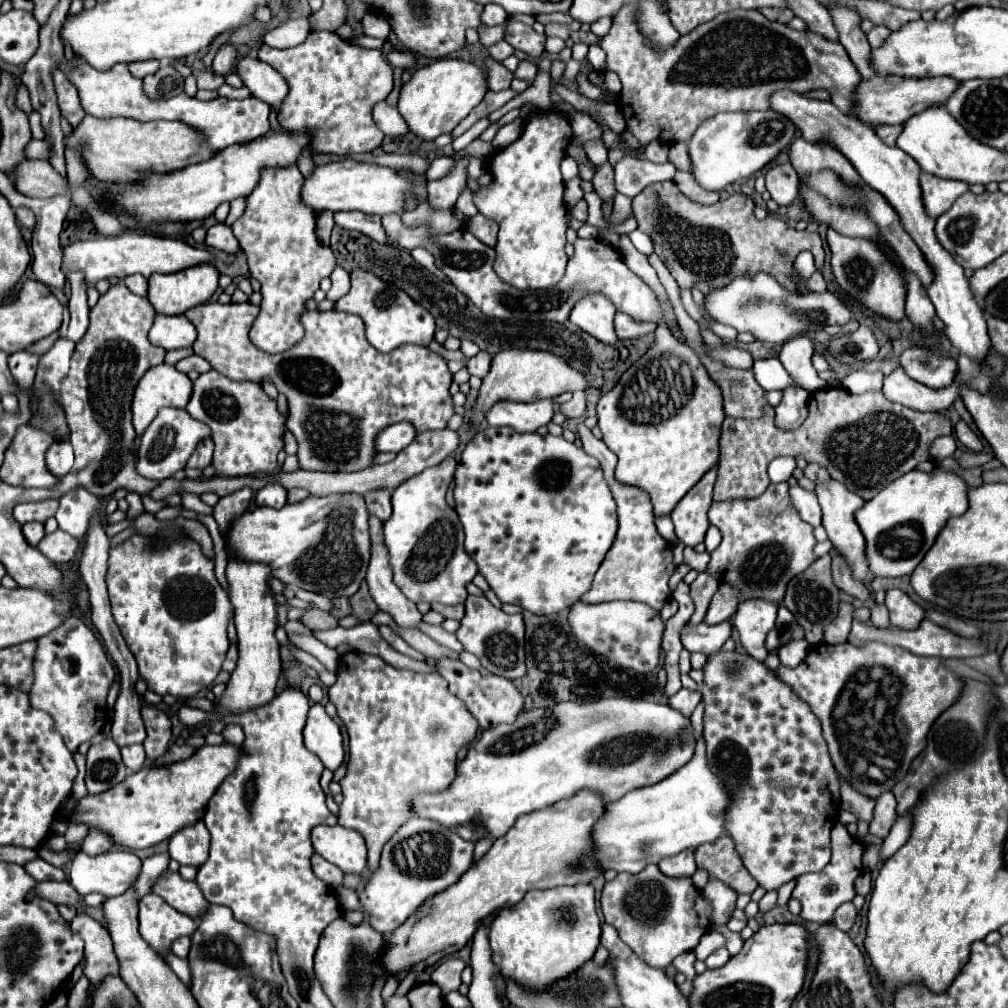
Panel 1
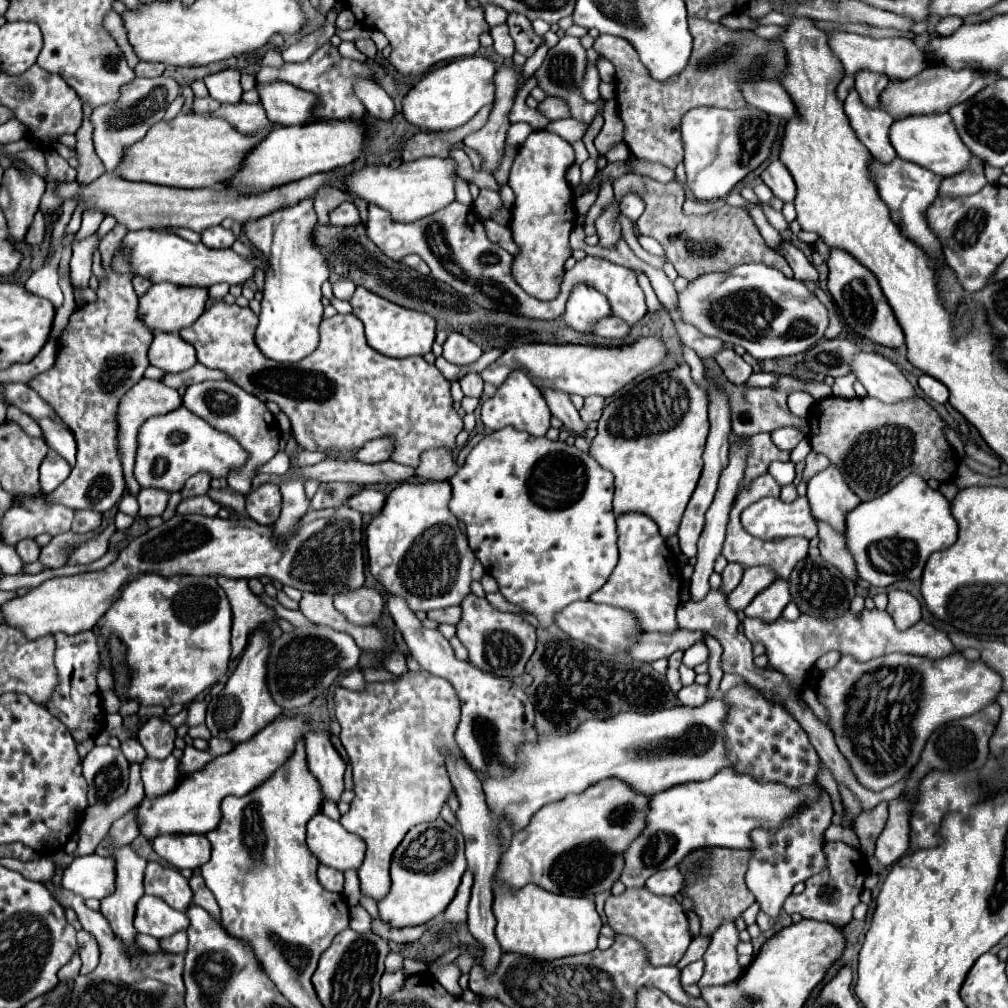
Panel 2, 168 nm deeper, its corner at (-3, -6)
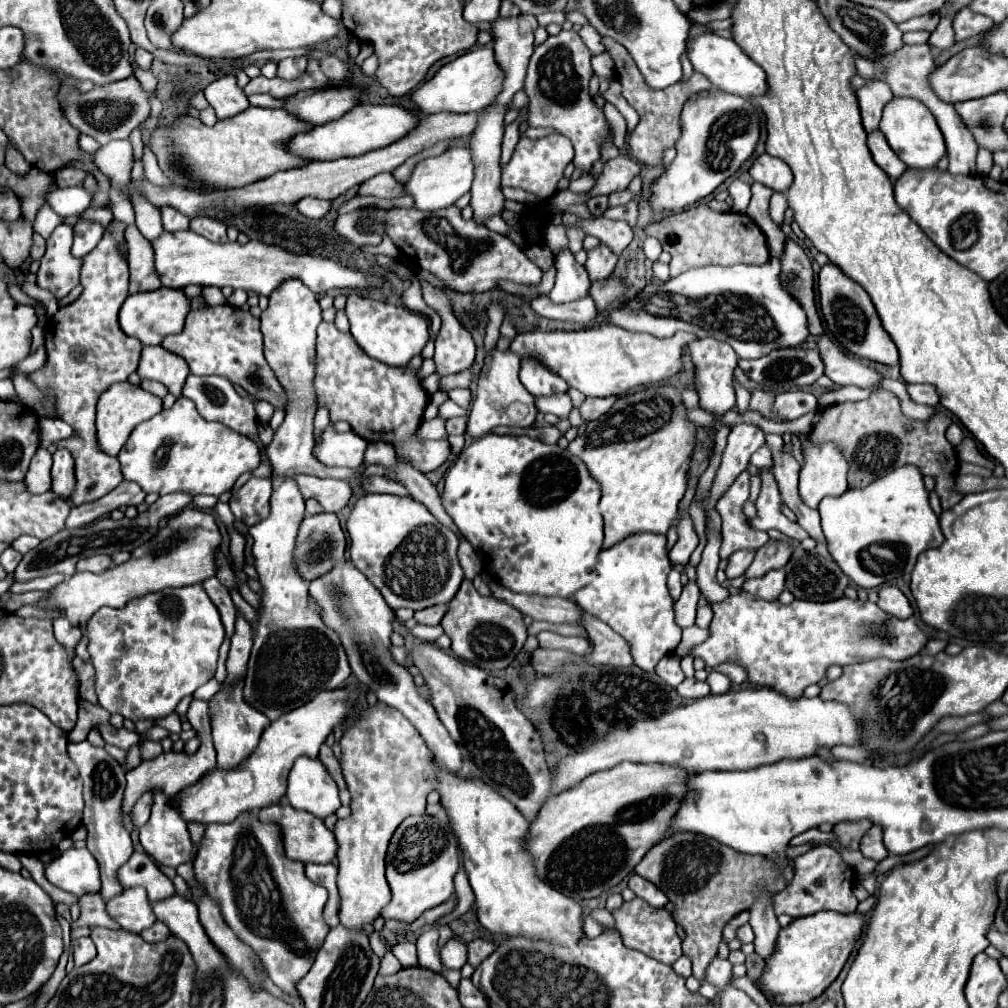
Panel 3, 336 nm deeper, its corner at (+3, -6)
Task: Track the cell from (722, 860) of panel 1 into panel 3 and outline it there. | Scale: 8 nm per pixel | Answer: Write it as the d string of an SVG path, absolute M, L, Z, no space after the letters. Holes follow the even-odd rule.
M675 834L669 836L667 840L663 840L663 844L659 842L657 846L653 846L647 856L635 866L635 872L647 880L651 880L653 884L657 884L663 892L667 892L667 898L675 904L675 922L681 924L685 928L685 940L683 940L683 954L687 954L693 962L693 976L697 980L703 982L705 976L705 968L709 966L711 958L717 952L717 946L721 942L721 932L725 928L725 924L739 912L749 910L749 906L753 904L753 894L759 886L759 880L767 880L769 888L773 892L781 892L785 888L783 876L777 876L777 872L771 870L771 864L767 862L765 856L747 856L743 852L735 852L733 848L727 848L723 844L719 844L717 840L711 840L707 836L697 836L697 834Z

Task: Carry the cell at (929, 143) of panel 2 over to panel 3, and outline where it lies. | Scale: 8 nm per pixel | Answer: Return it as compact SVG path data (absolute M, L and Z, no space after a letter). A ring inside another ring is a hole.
M893 98L883 110L883 120L879 124L879 130L885 134L893 152L909 168L919 168L919 170L933 168L947 154L947 146L945 146L939 126L937 126L935 116L931 114L931 110L927 106L923 106L915 98Z

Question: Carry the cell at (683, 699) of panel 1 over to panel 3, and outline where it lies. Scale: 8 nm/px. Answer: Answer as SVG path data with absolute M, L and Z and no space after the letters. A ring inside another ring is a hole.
M695 678L691 680L683 680L679 686L677 686L677 694L681 698L703 698L703 696L709 696L709 684L707 682L699 682Z

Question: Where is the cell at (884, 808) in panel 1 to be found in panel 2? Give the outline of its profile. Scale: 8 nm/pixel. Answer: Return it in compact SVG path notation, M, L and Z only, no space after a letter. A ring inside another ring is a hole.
M879 802L873 810L861 812L855 820L853 820L853 830L859 838L859 850L865 856L873 856L875 850L875 840L881 834L881 828L885 826L887 820L887 802Z

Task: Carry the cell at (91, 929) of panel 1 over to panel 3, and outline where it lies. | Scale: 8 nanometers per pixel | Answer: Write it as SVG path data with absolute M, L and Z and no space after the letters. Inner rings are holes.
M79 938L75 942L75 952L73 952L75 966L83 966L83 964L91 962L95 958L95 954L97 954L95 946L93 946L93 942L89 938Z

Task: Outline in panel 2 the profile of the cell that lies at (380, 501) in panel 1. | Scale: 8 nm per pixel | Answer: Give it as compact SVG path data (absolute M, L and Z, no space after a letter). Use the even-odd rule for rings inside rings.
M359 488L355 494L351 494L349 498L347 498L347 502L345 502L349 508L355 508L357 512L361 512L361 514L371 514L371 516L375 516L381 508L383 508L383 504L385 504L385 496L381 494L381 492L377 492L377 490L373 490L373 488Z

